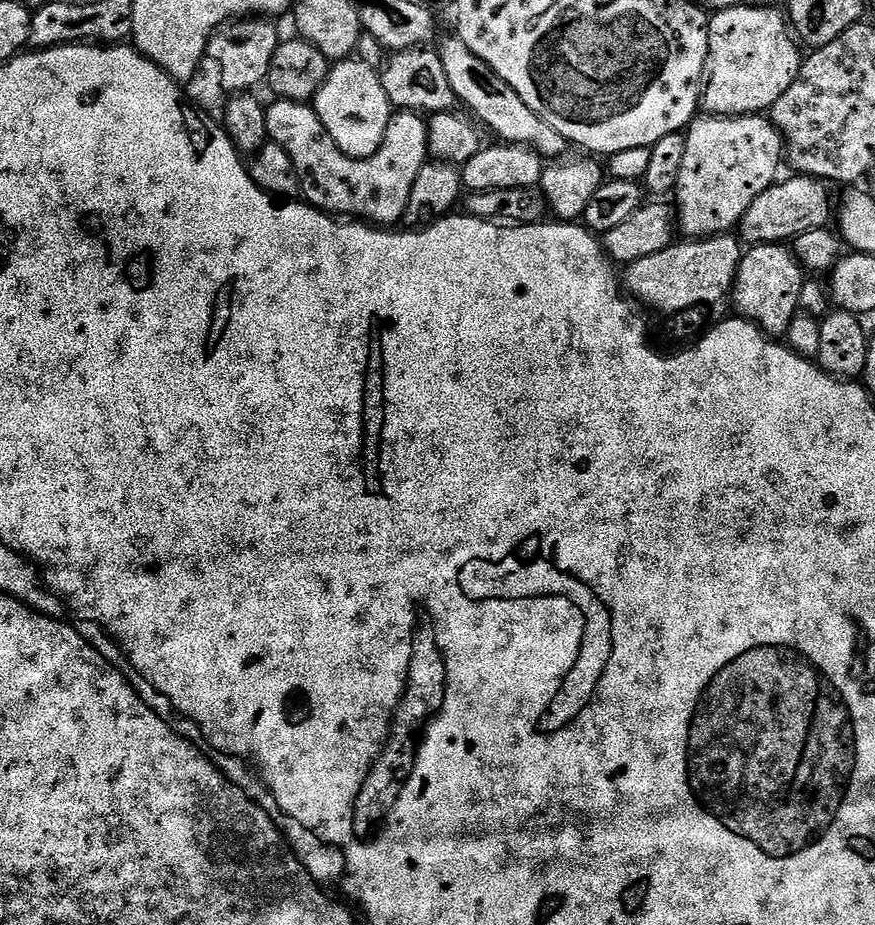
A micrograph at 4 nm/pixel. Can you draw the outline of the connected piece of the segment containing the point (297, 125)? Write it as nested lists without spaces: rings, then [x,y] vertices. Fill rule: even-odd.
[[[273,99],[267,105],[266,130],[268,140],[282,146],[290,158],[294,158],[294,166],[302,181],[302,196],[313,208],[337,218],[355,218],[373,226],[396,226],[403,221],[406,202],[410,202],[410,190],[414,190],[414,178],[418,178],[418,170],[430,159],[428,150],[428,126],[423,115],[415,112],[397,111],[384,135],[382,146],[370,158],[355,160],[348,156],[330,138],[326,126],[318,118],[315,107],[311,103],[298,100]]]

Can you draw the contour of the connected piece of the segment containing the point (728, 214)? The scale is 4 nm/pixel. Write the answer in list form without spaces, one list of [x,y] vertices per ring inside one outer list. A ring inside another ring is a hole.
[[[707,114],[701,115],[699,118],[692,121],[690,127],[687,129],[686,132],[686,158],[682,162],[682,174],[678,174],[678,186],[676,187],[676,191],[674,193],[674,200],[675,203],[678,205],[678,228],[681,233],[685,237],[688,238],[707,238],[710,236],[719,236],[721,234],[728,234],[733,231],[739,225],[740,219],[742,218],[742,214],[746,214],[746,210],[750,210],[750,202],[754,202],[754,198],[758,198],[758,194],[762,194],[762,190],[766,190],[772,184],[777,183],[778,175],[776,176],[776,171],[779,170],[780,164],[782,168],[782,161],[785,159],[786,156],[786,149],[784,146],[784,137],[781,136],[779,130],[775,128],[772,124],[771,119],[765,118],[763,115],[757,114],[755,116],[710,116]]]

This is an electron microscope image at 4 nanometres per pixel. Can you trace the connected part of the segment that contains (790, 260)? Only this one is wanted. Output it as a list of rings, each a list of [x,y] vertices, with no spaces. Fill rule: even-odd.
[[[754,244],[745,251],[740,259],[736,281],[732,287],[731,303],[736,303],[736,308],[741,317],[757,324],[765,336],[769,338],[787,337],[792,320],[798,314],[799,295],[802,294],[803,284],[806,281],[806,273],[797,262],[793,249],[784,244]]]

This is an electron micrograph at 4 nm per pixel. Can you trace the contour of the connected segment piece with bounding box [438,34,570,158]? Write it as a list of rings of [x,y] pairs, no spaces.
[[[449,34],[444,41],[442,40],[439,41],[438,51],[442,58],[442,66],[446,70],[446,78],[450,78],[450,86],[454,89],[457,101],[461,105],[465,104],[469,108],[467,111],[485,129],[488,127],[496,135],[493,137],[506,144],[525,144],[526,147],[534,149],[541,158],[560,158],[567,153],[564,151],[569,151],[568,139],[558,134],[554,126],[538,118],[538,114],[534,114],[534,110],[530,110],[530,106],[526,106],[526,102],[522,102],[522,98],[514,94],[511,86],[506,86],[506,82],[502,82],[502,78],[498,78],[498,74],[494,74],[494,70],[490,70],[486,62],[482,62],[482,58],[472,53],[466,42],[462,42],[455,34]]]

